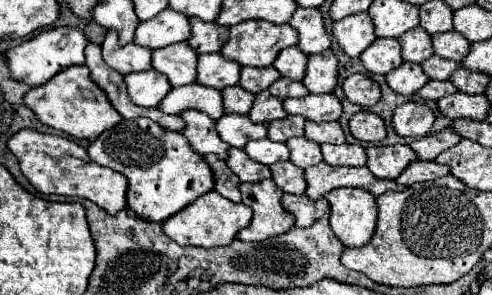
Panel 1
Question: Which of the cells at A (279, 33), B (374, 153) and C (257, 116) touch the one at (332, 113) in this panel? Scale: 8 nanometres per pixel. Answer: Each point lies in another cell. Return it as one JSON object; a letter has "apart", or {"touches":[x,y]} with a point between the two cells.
{"A":"apart","B":"apart","C":{"touches":[283,107]}}

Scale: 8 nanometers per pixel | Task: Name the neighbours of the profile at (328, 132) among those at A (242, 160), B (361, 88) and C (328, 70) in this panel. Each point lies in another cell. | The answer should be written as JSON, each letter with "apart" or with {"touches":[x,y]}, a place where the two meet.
{"A":"apart","B":"apart","C":"apart"}

